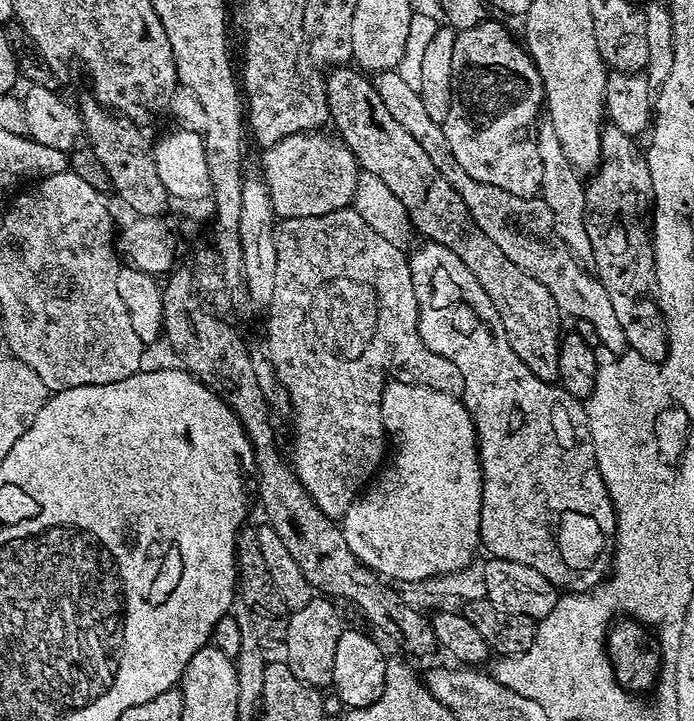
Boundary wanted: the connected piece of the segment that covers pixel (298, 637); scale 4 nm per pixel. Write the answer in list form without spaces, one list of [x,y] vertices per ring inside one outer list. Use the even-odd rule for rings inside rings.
[[[313,598],[306,606],[295,609],[288,617],[288,629],[282,637],[283,655],[290,670],[302,682],[321,690],[327,689],[334,678],[334,654],[338,651],[338,638],[346,627],[346,621],[332,604],[335,603],[328,598]]]

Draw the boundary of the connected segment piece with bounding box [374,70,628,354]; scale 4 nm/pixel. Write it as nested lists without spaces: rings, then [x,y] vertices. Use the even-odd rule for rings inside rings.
[[[383,71],[374,80],[382,102],[386,102],[386,110],[401,124],[407,132],[414,134],[414,139],[430,154],[430,162],[438,166],[438,170],[462,194],[462,202],[466,202],[466,210],[474,218],[474,222],[518,266],[518,270],[526,270],[530,278],[538,278],[546,290],[550,290],[554,302],[558,302],[561,313],[565,317],[573,316],[576,322],[590,322],[594,326],[599,347],[608,352],[620,354],[628,348],[626,334],[614,314],[614,305],[610,303],[610,294],[602,286],[602,282],[591,271],[588,272],[583,263],[576,259],[576,255],[558,238],[554,231],[554,218],[550,214],[550,206],[540,199],[539,195],[519,196],[510,194],[510,190],[498,190],[498,186],[490,186],[486,182],[478,182],[458,166],[458,158],[454,158],[454,150],[450,150],[450,142],[446,142],[443,127],[430,113],[426,106],[422,106],[420,93],[414,86],[409,86],[399,71]]]

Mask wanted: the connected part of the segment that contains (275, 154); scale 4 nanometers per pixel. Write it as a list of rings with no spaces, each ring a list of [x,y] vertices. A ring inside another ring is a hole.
[[[320,130],[295,132],[290,138],[284,138],[282,142],[263,149],[262,155],[264,155],[264,158],[260,166],[261,170],[264,171],[262,179],[272,203],[273,213],[280,220],[330,214],[334,210],[349,207],[355,201],[356,187],[360,184],[362,169],[343,140],[339,138],[331,140],[330,137],[323,136],[324,134]]]

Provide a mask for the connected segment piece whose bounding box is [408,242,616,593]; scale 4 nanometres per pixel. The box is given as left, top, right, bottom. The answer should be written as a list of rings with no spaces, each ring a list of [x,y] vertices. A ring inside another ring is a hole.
[[[431,242],[421,245],[408,261],[418,298],[418,330],[422,342],[434,354],[452,360],[462,373],[462,399],[476,427],[480,472],[484,475],[481,545],[488,547],[495,559],[522,562],[538,570],[558,590],[587,592],[609,575],[616,550],[616,511],[598,470],[587,407],[559,383],[535,376],[530,366],[514,354],[494,302],[490,302],[486,290],[478,286],[478,278],[466,270],[466,262],[454,250]]]

